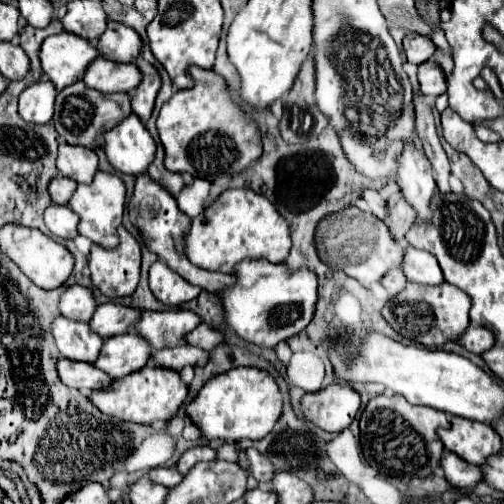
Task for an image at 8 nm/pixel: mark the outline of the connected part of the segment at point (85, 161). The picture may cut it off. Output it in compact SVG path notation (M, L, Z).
M61 143L57 155L57 169L59 175L69 177L77 183L91 183L97 171L97 155L91 149Z

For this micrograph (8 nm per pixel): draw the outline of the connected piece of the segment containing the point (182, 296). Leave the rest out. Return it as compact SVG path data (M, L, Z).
M155 261L149 269L149 287L155 295L157 301L169 305L169 307L179 307L187 301L193 301L199 297L201 289L179 277L175 271L171 271L163 261Z

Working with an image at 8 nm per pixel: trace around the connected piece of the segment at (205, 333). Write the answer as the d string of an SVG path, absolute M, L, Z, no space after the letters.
M201 323L201 325L197 325L197 329L189 331L183 339L189 345L195 345L195 347L205 349L205 351L211 351L213 347L217 347L221 343L221 333L215 331L215 329L211 329L209 325Z

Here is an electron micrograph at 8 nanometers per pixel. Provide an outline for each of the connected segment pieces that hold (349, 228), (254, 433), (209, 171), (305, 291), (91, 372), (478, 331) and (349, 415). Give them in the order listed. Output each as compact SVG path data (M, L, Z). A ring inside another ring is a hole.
M347 207L339 213L323 217L323 221L319 221L315 229L315 247L319 259L327 267L345 271L363 287L369 287L371 283L379 281L391 267L399 267L403 259L403 249L393 241L385 223L357 207Z
M237 367L223 375L209 379L199 395L187 405L185 413L193 425L199 427L205 441L225 439L227 443L239 443L241 439L263 439L281 415L283 399L275 379L255 367Z
M189 67L189 75L195 85L173 93L157 117L157 131L165 149L165 169L207 181L241 173L261 157L259 129L231 101L223 77L199 67Z
M243 261L235 267L237 283L219 291L227 327L243 341L273 349L277 343L303 331L317 303L317 275L309 269L289 271L283 263Z
M59 359L57 361L57 373L63 385L79 389L83 393L105 389L111 385L111 377L99 369L95 369L91 363L79 363L71 359Z
M469 325L469 327L465 329L465 333L457 339L457 343L463 345L467 351L479 355L479 353L483 353L485 349L493 347L495 337L493 337L493 333L491 333L489 329L485 329L485 327Z
M329 385L315 393L305 393L301 399L301 411L315 427L339 433L347 429L359 409L359 393L349 385Z

